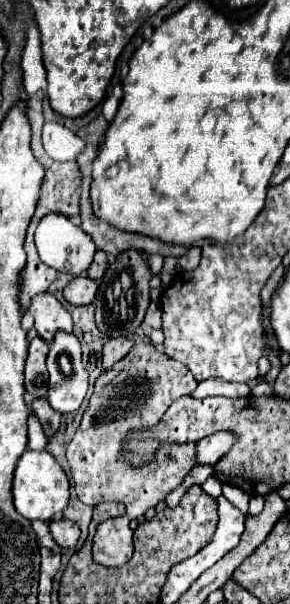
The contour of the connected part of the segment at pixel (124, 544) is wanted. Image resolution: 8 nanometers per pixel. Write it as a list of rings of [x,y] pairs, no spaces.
[[[138,342],[112,370],[104,372],[96,384],[88,408],[82,414],[82,424],[76,430],[72,442],[66,448],[74,490],[80,502],[122,502],[126,516],[106,520],[98,526],[94,536],[94,560],[102,566],[122,566],[132,558],[132,528],[130,520],[140,520],[148,508],[162,502],[182,478],[194,468],[196,450],[192,444],[166,446],[158,452],[158,458],[144,468],[130,468],[120,460],[122,440],[130,430],[152,428],[174,400],[190,394],[196,388],[196,378],[188,368],[166,354],[158,352],[150,342]]]

